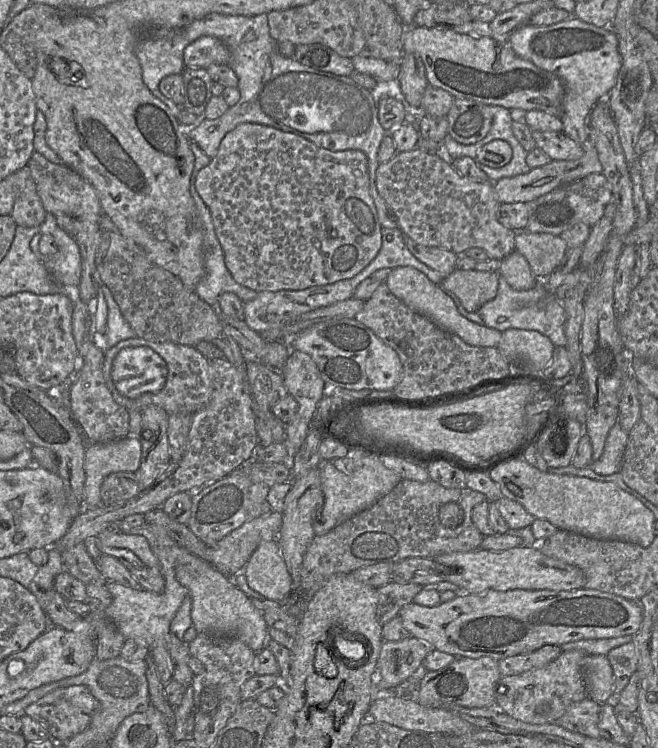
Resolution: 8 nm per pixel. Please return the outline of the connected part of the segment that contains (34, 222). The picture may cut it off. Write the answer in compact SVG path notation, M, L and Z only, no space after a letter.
M24 168L3 179L11 188L14 204L11 216L18 226L39 227L45 220L47 211L37 193L30 168Z

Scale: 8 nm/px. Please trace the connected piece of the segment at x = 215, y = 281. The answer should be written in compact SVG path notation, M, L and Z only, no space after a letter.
M190 141L190 149L193 152L195 158L194 168L190 177L190 193L193 197L193 201L199 216L199 220L202 225L202 231L203 231L202 249L203 249L204 266L205 266L204 276L196 285L195 292L201 298L201 300L203 300L205 303L207 303L212 307L217 306L220 296L225 292L232 292L236 294L243 303L246 303L248 301L253 300L258 295L258 293L237 283L233 279L229 270L227 269L224 260L224 252L215 233L211 212L208 206L199 196L195 188L195 180L199 171L209 165L211 158L209 158L195 142Z

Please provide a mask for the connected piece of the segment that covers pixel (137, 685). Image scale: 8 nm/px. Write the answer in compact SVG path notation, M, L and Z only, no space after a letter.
M120 656L116 658L108 659L108 660L99 660L97 658L94 658L92 662L90 663L89 667L87 668L87 670L84 671L82 674L73 676L73 677L64 678L56 682L51 682L51 683L42 685L30 691L23 698L8 704L3 709L3 715L22 715L26 707L36 702L37 700L39 700L46 694L52 692L53 690L56 690L59 688L65 688L65 687L73 686L73 685L84 685L90 690L91 694L94 696L94 698L98 702L98 707L95 710L95 712L98 713L102 709L106 709L107 715L112 715L113 721L115 720L115 718L116 718L116 721L119 721L118 727L117 727L117 730L118 730L120 724L128 716L134 713L144 712L151 706L146 671L147 671L147 663L145 660L140 660L137 662L128 662L122 659Z

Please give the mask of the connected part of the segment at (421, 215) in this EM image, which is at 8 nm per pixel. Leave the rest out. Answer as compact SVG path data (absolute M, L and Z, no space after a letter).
M420 148L397 152L385 163L379 163L376 171L376 187L397 220L399 229L420 245L438 247L458 254L471 248L485 250L491 259L503 260L515 250L515 234L497 218L500 203L495 198L492 181L477 181L461 176L442 154L426 152Z

